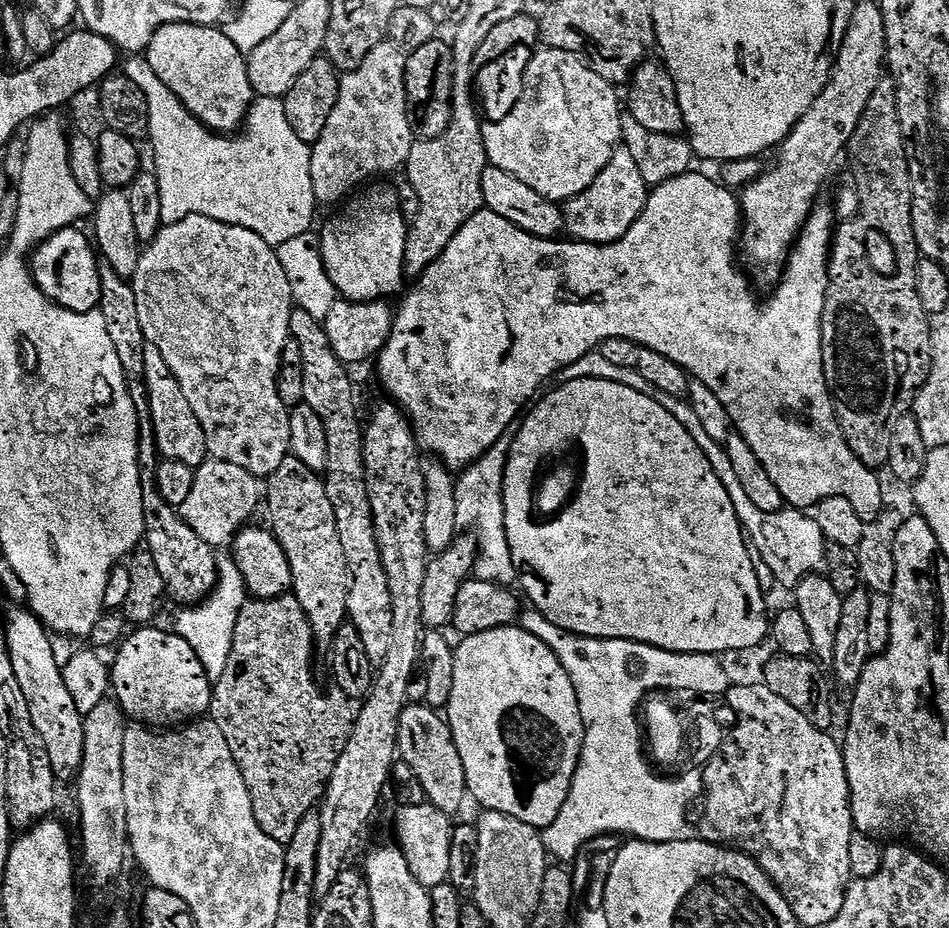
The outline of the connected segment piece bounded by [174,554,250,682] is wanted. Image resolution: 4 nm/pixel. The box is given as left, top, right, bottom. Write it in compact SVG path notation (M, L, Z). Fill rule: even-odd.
M228 554L216 557L218 579L216 588L208 599L195 605L184 606L176 616L174 631L176 635L186 638L190 646L194 646L194 654L198 654L198 662L206 670L209 680L222 678L222 670L226 670L226 662L230 662L230 646L234 642L234 626L238 622L238 614L242 606L250 599L244 587L244 579L238 570L235 559Z

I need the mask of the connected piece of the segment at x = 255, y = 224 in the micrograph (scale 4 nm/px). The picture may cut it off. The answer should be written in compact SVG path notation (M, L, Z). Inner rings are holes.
M132 54L125 60L128 61L125 64L123 61L123 75L128 76L130 82L138 86L138 90L142 90L148 103L150 130L147 139L152 140L152 156L156 159L154 175L162 198L164 225L182 222L182 218L191 216L205 216L218 222L226 222L230 226L254 230L258 238L273 246L290 242L290 238L298 238L298 234L313 231L312 219L316 216L318 205L314 194L314 182L310 178L312 149L309 144L302 142L302 138L298 138L298 134L294 134L294 126L290 126L290 118L286 118L283 99L274 96L259 97L249 110L248 119L244 121L239 134L217 134L207 128L156 77L147 55Z

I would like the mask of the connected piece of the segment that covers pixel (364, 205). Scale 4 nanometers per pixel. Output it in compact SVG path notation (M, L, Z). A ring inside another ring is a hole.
M395 187L371 188L364 190L369 192L353 195L325 226L324 232L319 233L330 282L334 282L337 293L345 300L363 302L392 298L400 283L406 280L404 251L409 225L400 209L400 199Z

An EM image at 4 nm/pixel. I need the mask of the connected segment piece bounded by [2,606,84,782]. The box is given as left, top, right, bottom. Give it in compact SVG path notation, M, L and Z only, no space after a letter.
M12 606L9 609L9 612L2 616L2 622L6 626L10 662L13 663L14 674L22 685L26 706L30 706L30 719L34 722L34 730L38 730L38 735L46 746L46 754L50 754L50 766L56 772L57 781L75 781L84 753L84 717L74 706L74 698L70 698L62 660L56 657L56 648L52 645L53 633L45 628L35 612L27 607Z

